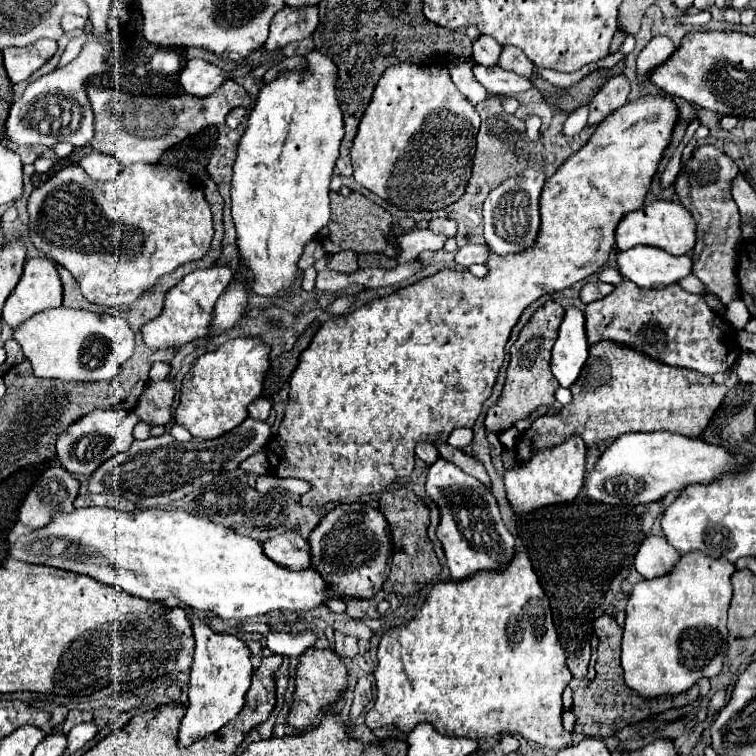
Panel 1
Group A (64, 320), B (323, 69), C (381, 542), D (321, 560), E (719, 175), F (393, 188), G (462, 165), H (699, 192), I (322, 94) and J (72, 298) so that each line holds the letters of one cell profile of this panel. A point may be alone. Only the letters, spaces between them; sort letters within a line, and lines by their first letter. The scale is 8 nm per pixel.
A
B I
C D
E H
F G
J

